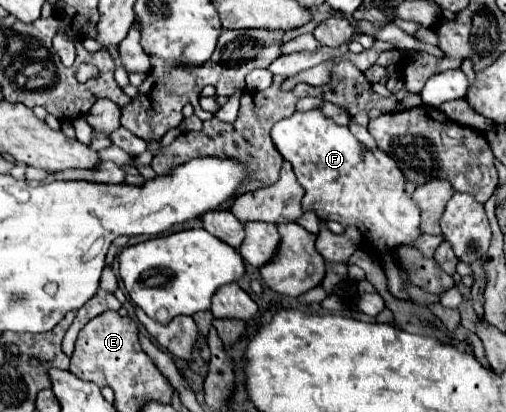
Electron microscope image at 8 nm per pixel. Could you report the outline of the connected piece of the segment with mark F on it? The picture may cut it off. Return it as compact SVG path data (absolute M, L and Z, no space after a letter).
M295 111L291 117L277 121L271 129L271 139L283 159L293 165L297 181L305 189L303 211L315 211L319 219L359 229L361 239L381 257L389 293L397 299L409 299L405 291L409 271L395 261L393 251L399 247L413 247L423 231L419 227L421 211L405 191L407 179L397 163L379 147L363 147L349 127L337 125L321 111Z

